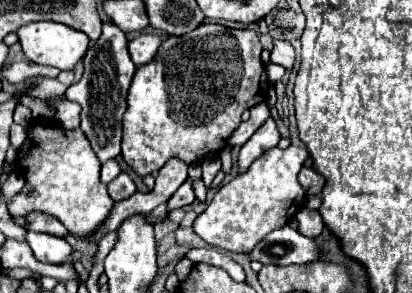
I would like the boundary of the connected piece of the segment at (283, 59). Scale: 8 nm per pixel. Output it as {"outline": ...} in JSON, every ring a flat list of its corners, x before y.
{"outline":[[280,40,274,42,274,50,272,50,272,62,274,62,274,64,280,64,280,66,284,66,286,70,292,70,294,58,296,58,296,56,294,56,292,44,280,42]]}

